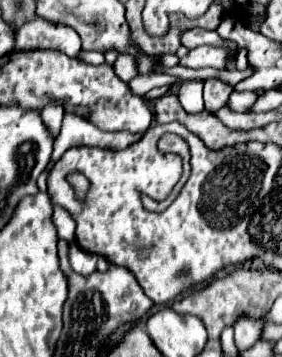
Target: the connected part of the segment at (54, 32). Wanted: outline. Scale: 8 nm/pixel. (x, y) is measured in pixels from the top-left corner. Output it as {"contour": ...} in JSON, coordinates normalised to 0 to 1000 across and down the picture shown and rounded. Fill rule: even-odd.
{"contour":[[[149,48],[92,59],[57,92],[64,137],[213,137],[234,154],[270,160],[284,148],[284,104],[241,70],[191,70]]]}

